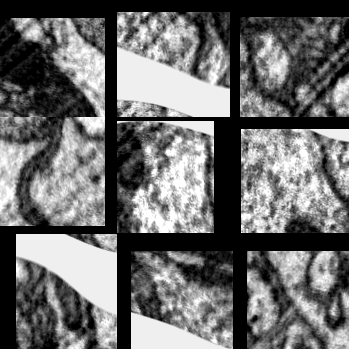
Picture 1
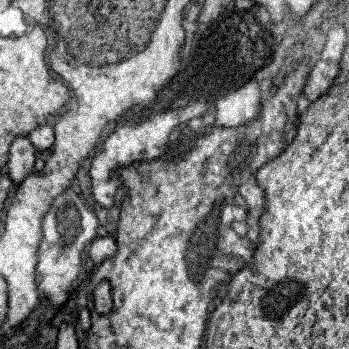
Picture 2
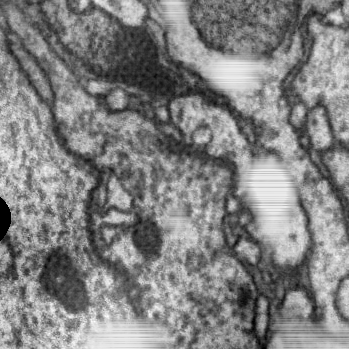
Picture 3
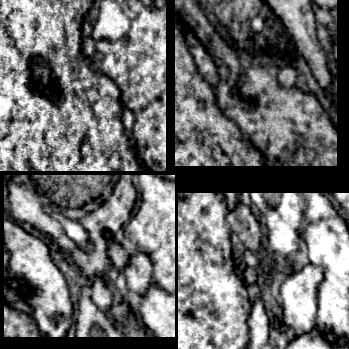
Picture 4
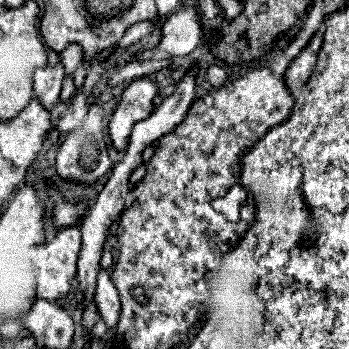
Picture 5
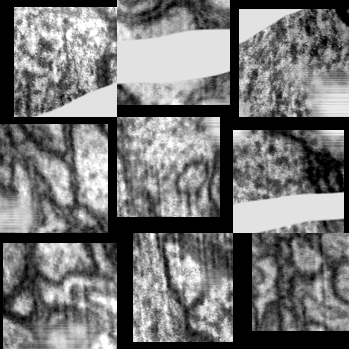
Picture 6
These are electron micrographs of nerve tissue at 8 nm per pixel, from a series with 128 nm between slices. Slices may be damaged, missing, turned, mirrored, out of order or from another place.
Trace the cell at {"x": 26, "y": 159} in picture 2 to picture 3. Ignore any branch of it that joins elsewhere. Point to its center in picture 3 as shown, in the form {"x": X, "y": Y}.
{"x": 317, "y": 128}

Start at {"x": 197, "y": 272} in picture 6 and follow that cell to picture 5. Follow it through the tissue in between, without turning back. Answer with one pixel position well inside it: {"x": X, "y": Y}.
{"x": 299, "y": 73}

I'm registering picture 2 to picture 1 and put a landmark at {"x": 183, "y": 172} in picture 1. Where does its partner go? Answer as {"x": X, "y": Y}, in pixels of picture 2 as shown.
{"x": 144, "y": 273}

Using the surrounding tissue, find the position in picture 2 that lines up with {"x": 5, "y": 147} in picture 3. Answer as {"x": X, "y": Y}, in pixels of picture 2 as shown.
{"x": 343, "y": 147}

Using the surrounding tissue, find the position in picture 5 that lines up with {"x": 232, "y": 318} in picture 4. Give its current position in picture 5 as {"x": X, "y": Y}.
{"x": 119, "y": 300}

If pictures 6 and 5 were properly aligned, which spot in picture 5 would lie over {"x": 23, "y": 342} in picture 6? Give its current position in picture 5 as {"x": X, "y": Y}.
{"x": 210, "y": 104}

